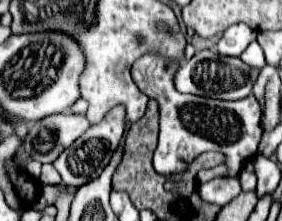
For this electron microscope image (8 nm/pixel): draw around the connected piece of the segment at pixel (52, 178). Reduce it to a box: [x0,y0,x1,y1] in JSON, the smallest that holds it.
[40,163,61,185]

